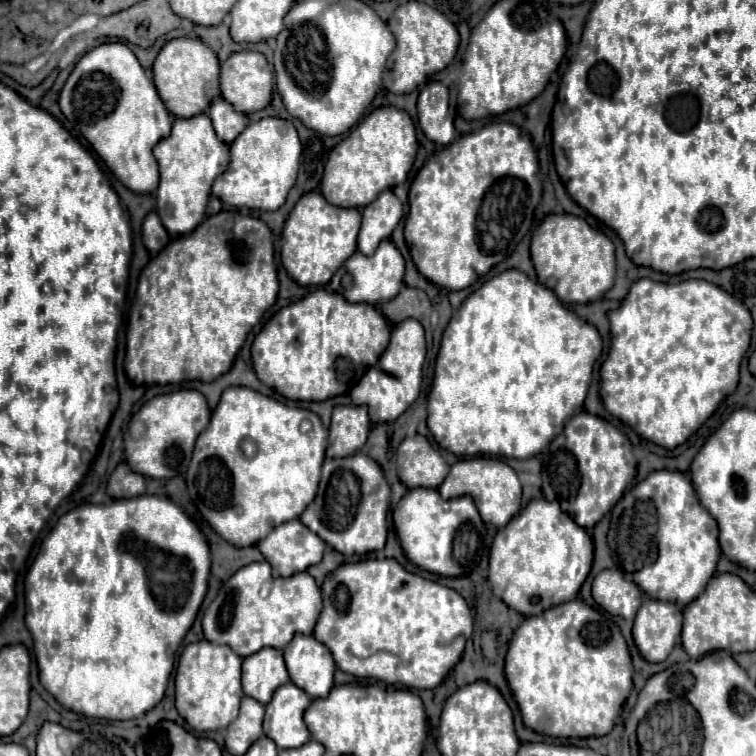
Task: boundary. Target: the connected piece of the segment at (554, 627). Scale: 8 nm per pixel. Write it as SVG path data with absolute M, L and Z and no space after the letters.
M580 598L548 608L540 616L528 616L514 632L514 640L506 654L506 680L520 706L524 724L554 738L588 738L608 734L622 704L630 696L632 672L630 652L620 628Z

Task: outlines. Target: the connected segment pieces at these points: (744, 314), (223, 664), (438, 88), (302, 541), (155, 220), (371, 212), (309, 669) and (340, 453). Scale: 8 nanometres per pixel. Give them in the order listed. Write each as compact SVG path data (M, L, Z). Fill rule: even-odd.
M642 278L632 284L620 308L608 312L608 320L612 346L600 366L600 398L612 416L664 448L676 448L686 442L712 416L716 406L736 390L740 362L750 346L754 326L750 310L740 300L706 280L662 284Z
M202 640L184 648L176 670L176 710L194 730L218 730L234 722L244 696L240 686L240 666L242 658L234 654L230 646Z
M428 82L418 96L418 124L437 148L450 144L457 132L449 114L449 92L442 82Z
M300 520L276 526L262 542L256 544L276 576L292 576L322 560L326 544L318 534L302 526Z
M148 212L148 216L144 218L142 238L144 238L144 246L148 248L148 252L152 256L158 254L170 242L170 236L168 236L166 228L162 226L162 222L160 222L156 212Z
M384 190L370 206L362 208L362 228L358 234L358 250L374 254L384 238L390 238L394 226L404 216L404 204L392 190Z
M294 634L292 642L284 648L284 660L290 680L306 690L310 698L326 698L330 694L336 664L330 650L314 636Z
M336 406L332 412L326 458L344 458L358 452L366 444L370 426L366 406Z

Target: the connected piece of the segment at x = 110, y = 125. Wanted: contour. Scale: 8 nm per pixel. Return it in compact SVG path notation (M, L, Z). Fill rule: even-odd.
M100 44L84 54L68 76L58 104L126 188L138 194L152 194L158 188L158 164L152 148L170 134L172 114L126 44Z

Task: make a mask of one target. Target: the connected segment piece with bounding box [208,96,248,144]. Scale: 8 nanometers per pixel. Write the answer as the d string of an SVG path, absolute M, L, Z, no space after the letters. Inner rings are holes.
M222 96L214 98L214 102L208 108L208 116L212 118L218 138L226 144L230 144L248 124L246 114L238 114L234 106L230 106L230 102L226 102Z

